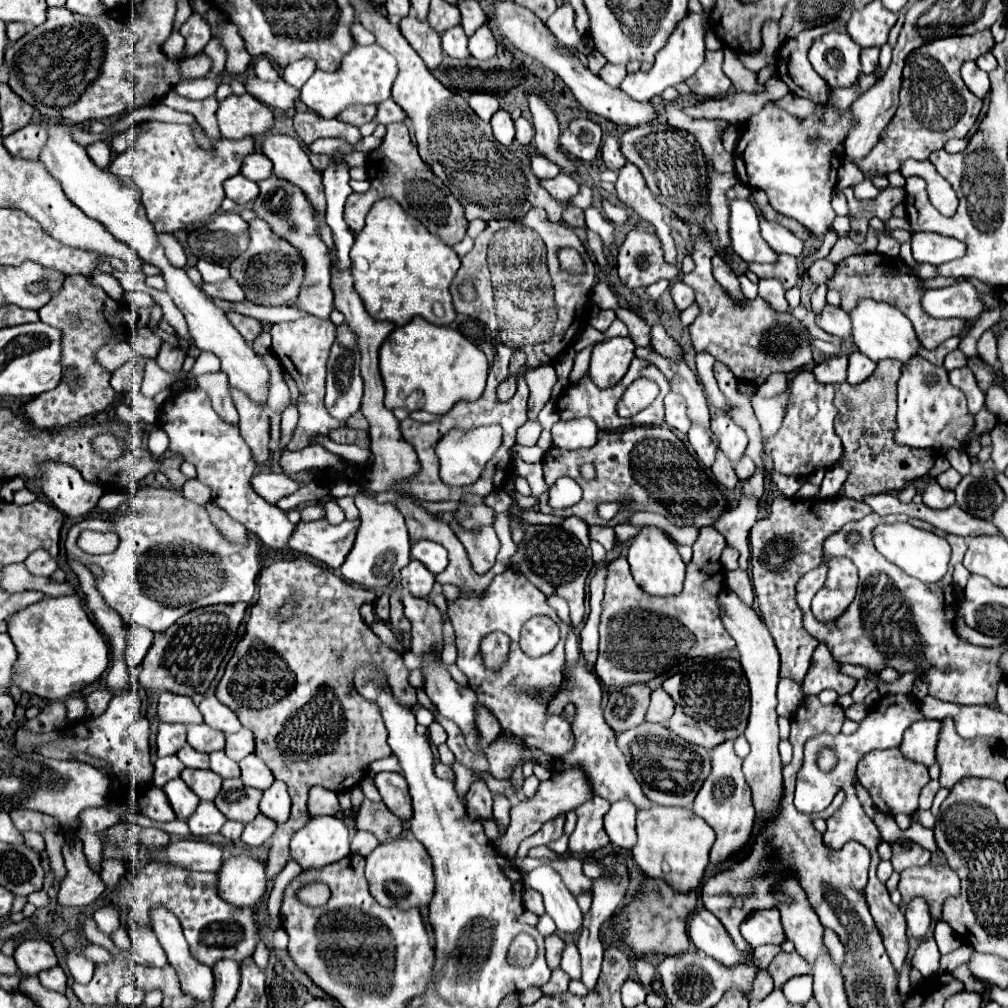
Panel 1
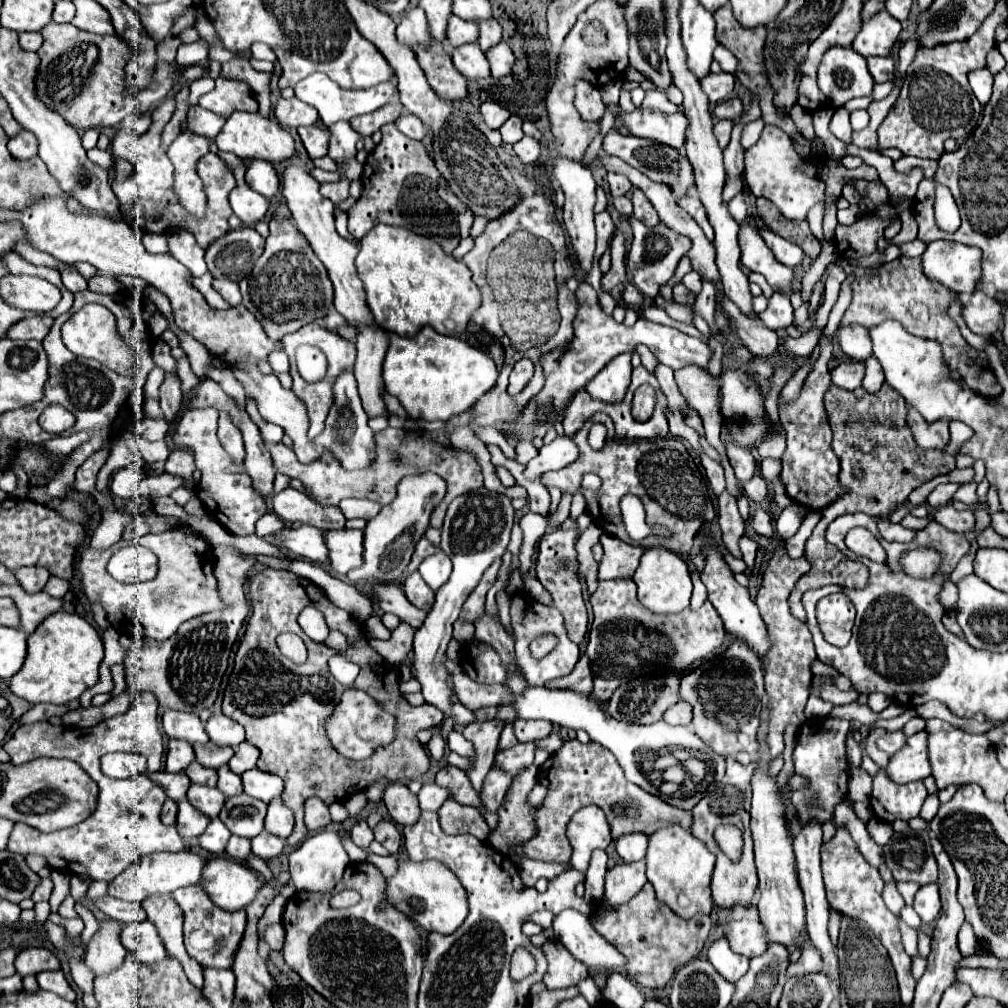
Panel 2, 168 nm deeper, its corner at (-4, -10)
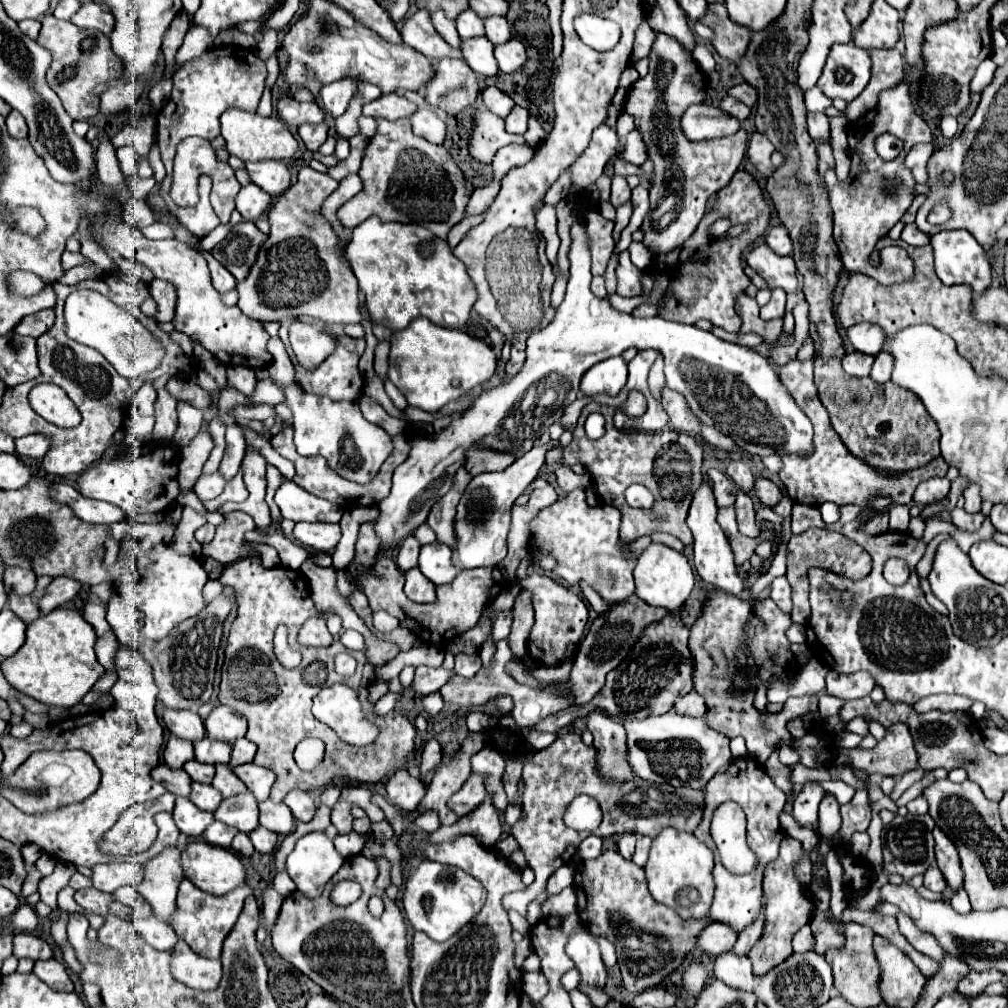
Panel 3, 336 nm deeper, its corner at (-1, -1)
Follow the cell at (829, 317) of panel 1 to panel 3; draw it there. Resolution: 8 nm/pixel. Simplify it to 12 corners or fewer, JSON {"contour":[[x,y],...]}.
{"contour":[[873,323],[847,329],[853,347],[877,355],[885,345],[885,331]]}

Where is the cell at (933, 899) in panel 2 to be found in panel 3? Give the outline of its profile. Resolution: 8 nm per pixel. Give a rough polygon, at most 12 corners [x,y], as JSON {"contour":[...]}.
{"contour":[[933,865],[925,873],[925,887],[931,891],[943,891],[945,877]]}

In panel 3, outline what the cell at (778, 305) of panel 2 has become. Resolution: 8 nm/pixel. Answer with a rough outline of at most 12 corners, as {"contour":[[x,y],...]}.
{"contour":[[771,291],[771,301],[761,307],[761,319],[783,319],[785,291]]}

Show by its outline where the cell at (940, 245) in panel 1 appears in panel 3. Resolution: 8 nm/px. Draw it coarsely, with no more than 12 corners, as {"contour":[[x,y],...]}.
{"contour":[[969,231],[931,237],[945,285],[983,293],[993,279],[985,249]]}

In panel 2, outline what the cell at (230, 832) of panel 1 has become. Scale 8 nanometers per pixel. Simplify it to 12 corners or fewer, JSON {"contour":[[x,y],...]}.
{"contour":[[230,836],[226,854],[236,860],[248,858],[250,840]]}

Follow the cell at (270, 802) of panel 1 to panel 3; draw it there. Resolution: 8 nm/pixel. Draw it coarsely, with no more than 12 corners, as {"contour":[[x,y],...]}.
{"contour":[[259,803],[259,823],[279,835],[295,827],[285,803]]}

